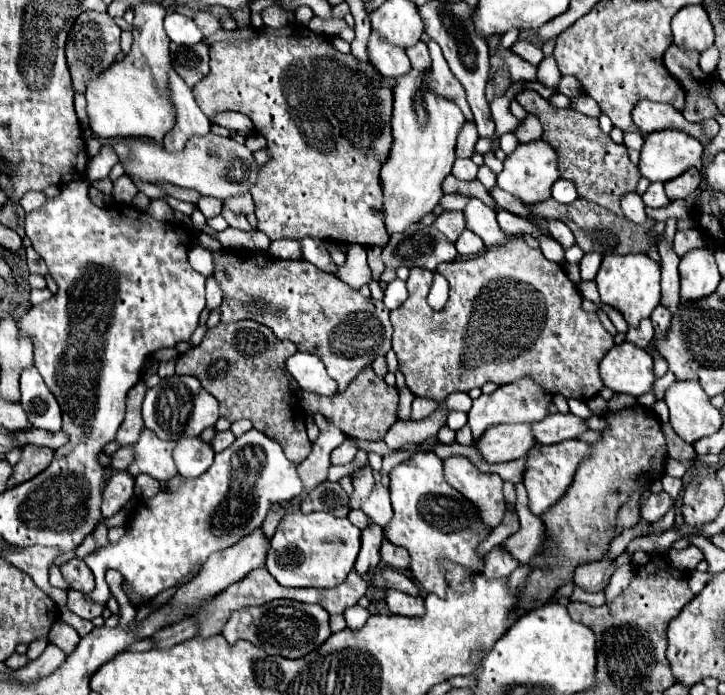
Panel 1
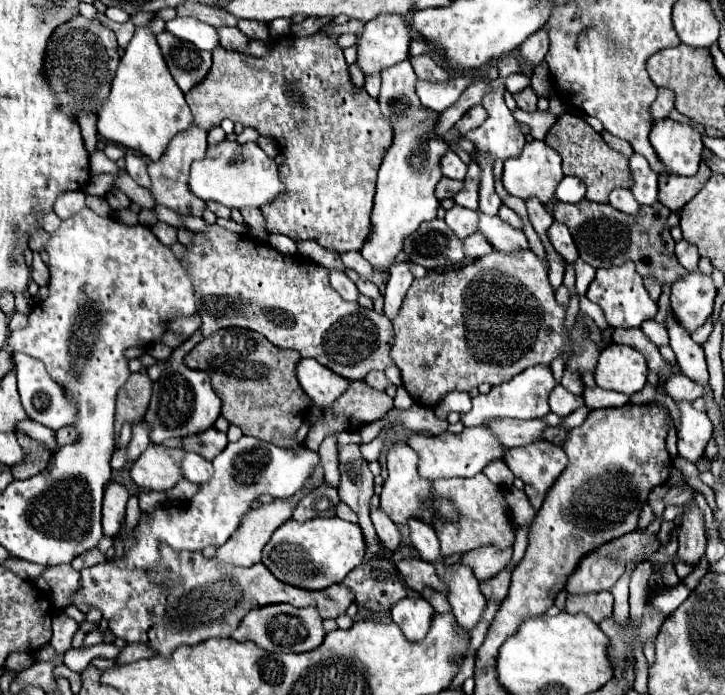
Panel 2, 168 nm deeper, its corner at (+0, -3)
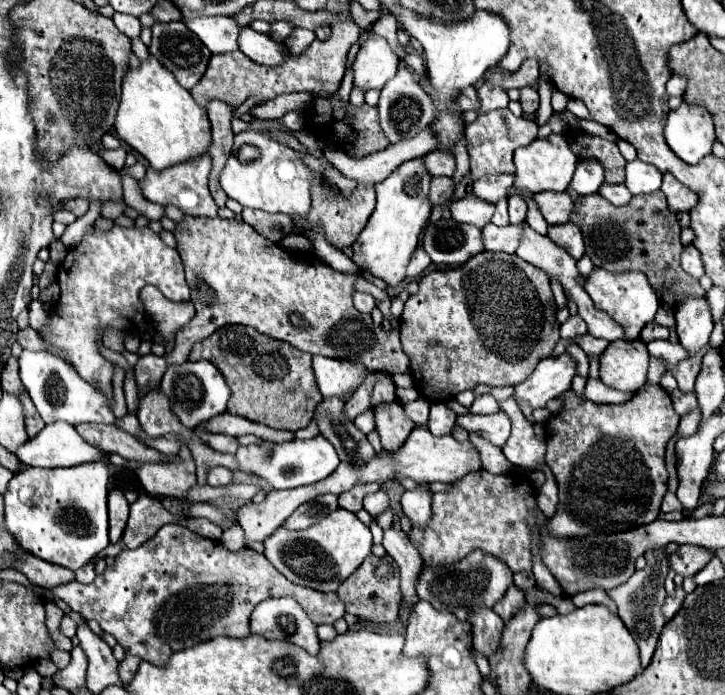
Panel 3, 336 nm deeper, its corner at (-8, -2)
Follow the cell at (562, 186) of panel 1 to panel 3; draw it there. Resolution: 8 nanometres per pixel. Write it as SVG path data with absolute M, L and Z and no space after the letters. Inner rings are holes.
M584 160L582 164L578 164L574 172L574 178L570 182L570 192L574 192L576 196L588 196L598 192L602 182L604 182L602 166L594 160Z

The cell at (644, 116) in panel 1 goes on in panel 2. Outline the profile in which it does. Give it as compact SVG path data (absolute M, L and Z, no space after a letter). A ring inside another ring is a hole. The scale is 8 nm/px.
M660 87L658 89L658 97L650 107L652 117L654 119L664 119L664 117L668 117L672 107L674 107L674 91L668 89L668 87Z

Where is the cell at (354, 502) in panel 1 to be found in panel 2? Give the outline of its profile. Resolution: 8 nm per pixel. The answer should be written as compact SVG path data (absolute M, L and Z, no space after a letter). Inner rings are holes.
M338 445L338 467L340 467L340 499L358 515L358 525L366 537L368 555L376 555L380 543L376 539L370 521L370 499L374 495L374 475L368 469L368 461L362 459L358 445Z

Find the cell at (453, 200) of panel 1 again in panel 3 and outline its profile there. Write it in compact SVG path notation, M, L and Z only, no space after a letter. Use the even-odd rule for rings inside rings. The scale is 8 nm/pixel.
M490 174L490 176L482 176L482 180L476 180L472 186L472 192L480 200L494 204L500 198L508 198L508 188L512 184L514 184L512 174Z

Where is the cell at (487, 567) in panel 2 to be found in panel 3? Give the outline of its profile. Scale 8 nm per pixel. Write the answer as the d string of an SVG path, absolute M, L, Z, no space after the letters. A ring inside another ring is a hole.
M472 550L466 558L454 564L446 566L422 566L422 572L416 580L416 592L420 600L430 602L436 610L448 610L458 620L468 620L468 616L480 608L480 606L494 606L506 588L512 584L512 572L502 564L502 560L496 560L496 556L490 556L482 550Z

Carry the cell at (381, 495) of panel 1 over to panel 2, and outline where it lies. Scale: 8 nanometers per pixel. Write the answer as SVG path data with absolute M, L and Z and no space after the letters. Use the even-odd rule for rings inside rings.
M374 509L370 513L370 519L374 523L374 529L376 529L376 535L378 535L378 541L382 543L382 547L388 551L396 551L400 547L400 531L390 521L390 517L386 517L386 513L382 513L380 509Z

